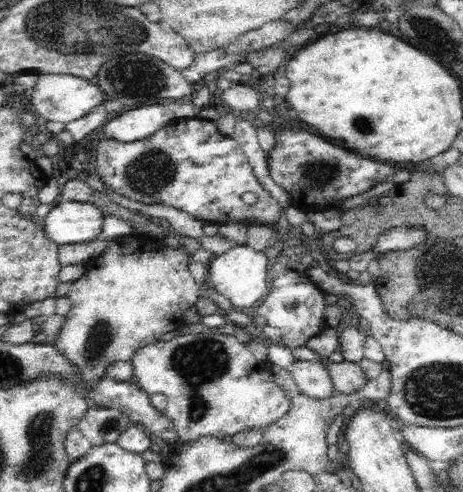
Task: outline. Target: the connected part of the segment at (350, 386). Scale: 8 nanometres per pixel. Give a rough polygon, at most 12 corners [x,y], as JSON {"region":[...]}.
{"region":[[358,363],[321,364],[338,394],[354,395],[368,381]]}

